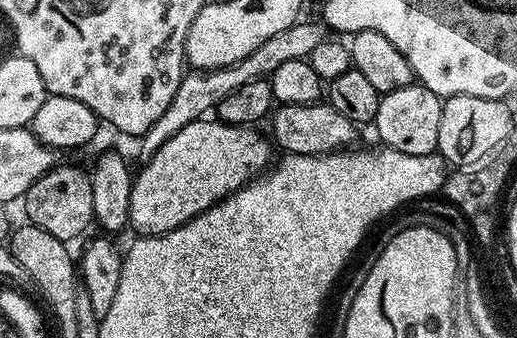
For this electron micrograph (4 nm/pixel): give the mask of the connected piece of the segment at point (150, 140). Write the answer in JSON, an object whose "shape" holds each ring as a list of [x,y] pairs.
{"shape":[[[300,21],[289,25],[289,29],[276,33],[274,37],[269,37],[269,41],[263,42],[258,49],[253,49],[249,57],[241,57],[241,61],[233,65],[225,65],[221,69],[212,71],[192,70],[184,74],[181,85],[177,85],[177,93],[173,93],[173,101],[169,101],[169,109],[165,109],[165,113],[161,113],[158,121],[141,136],[140,143],[143,144],[139,147],[140,153],[143,157],[150,157],[157,149],[161,149],[161,145],[165,145],[165,141],[169,141],[169,137],[181,133],[185,125],[214,112],[220,101],[229,97],[229,93],[233,93],[233,89],[241,89],[241,85],[254,79],[267,79],[273,73],[273,69],[277,69],[277,65],[282,65],[285,61],[309,59],[313,49],[326,40],[328,35],[328,28],[322,22]]]}

